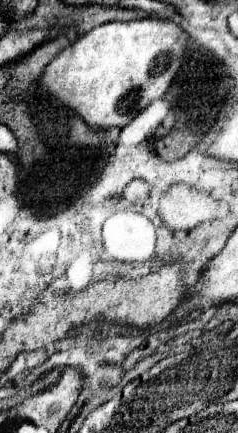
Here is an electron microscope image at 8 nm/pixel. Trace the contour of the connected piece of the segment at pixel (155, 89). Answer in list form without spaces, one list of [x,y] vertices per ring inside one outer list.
[[[168,18],[108,22],[80,36],[72,46],[66,46],[56,58],[52,58],[52,62],[42,72],[38,86],[70,110],[74,110],[90,128],[122,128],[152,100],[158,100],[166,94],[172,78],[180,68],[186,42],[188,34],[178,22],[172,22]]]

